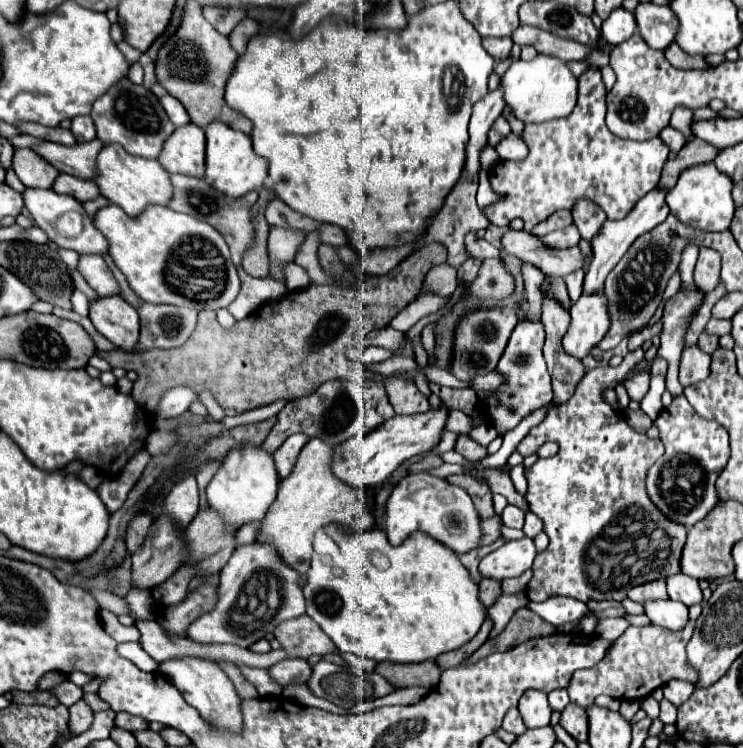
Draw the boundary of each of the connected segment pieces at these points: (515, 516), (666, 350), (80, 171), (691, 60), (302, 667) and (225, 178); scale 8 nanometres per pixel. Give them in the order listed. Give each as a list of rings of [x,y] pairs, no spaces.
[[[506,506],[504,512],[502,512],[502,520],[504,520],[504,524],[508,528],[522,530],[522,526],[524,526],[524,512],[520,508],[516,508],[516,506]]]
[[[688,246],[682,254],[682,264],[680,264],[680,290],[664,304],[664,314],[662,314],[662,332],[660,332],[660,348],[658,348],[658,356],[668,360],[668,378],[666,378],[666,390],[672,396],[680,396],[682,394],[682,384],[678,382],[678,360],[682,356],[684,350],[684,336],[692,324],[692,316],[700,310],[700,306],[704,304],[706,294],[694,284],[694,264],[698,258],[698,248]]]
[[[96,138],[86,144],[74,144],[74,146],[62,146],[54,142],[40,142],[30,146],[38,156],[42,156],[48,164],[52,164],[58,172],[72,174],[76,178],[92,180],[96,174],[96,154],[100,152],[104,144]]]
[[[670,44],[664,54],[666,54],[668,62],[676,68],[700,68],[700,70],[710,68],[710,64],[706,62],[704,56],[690,56],[690,54],[682,52],[682,48],[678,48],[678,44]]]
[[[286,658],[268,670],[270,670],[270,676],[280,686],[304,684],[312,676],[312,666],[308,664],[308,660],[298,660],[298,658]]]
[[[224,122],[208,124],[206,128],[206,170],[202,180],[206,180],[214,190],[222,192],[224,196],[238,198],[250,190],[260,190],[266,182],[268,166],[266,160],[254,154],[250,136],[232,130]]]

